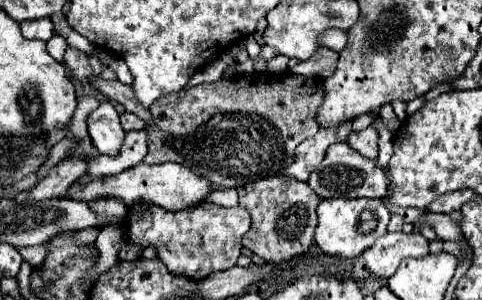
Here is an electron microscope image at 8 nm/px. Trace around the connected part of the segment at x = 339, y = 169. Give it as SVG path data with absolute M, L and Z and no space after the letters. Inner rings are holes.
M332 143L326 151L324 161L312 171L308 185L322 197L322 199L334 199L334 197L368 197L368 199L382 199L386 195L386 175L378 167L376 161L370 161L350 149L348 143Z

